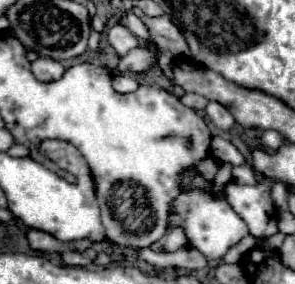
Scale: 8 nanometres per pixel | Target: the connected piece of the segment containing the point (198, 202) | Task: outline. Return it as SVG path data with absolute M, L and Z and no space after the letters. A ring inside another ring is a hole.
M186 171L182 193L174 201L174 209L170 215L170 227L178 223L184 225L190 245L198 249L208 261L216 261L216 259L222 259L226 251L234 247L244 235L248 235L248 231L246 231L246 223L232 211L232 207L222 197L214 199L210 193L204 193L204 185L206 183L200 177L192 179L190 171ZM188 185L194 185L194 191L188 191L186 189Z

